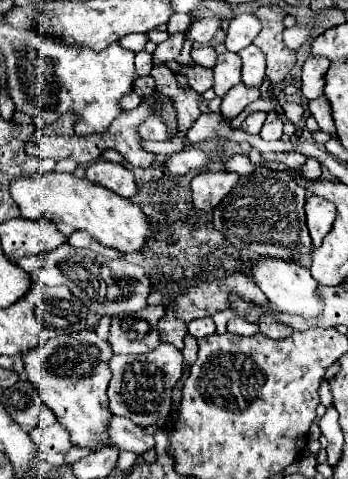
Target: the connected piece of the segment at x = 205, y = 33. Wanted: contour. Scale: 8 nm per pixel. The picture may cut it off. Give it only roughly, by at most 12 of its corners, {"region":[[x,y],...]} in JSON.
{"region":[[205,17],[191,25],[189,39],[197,45],[215,37],[221,19]]}

